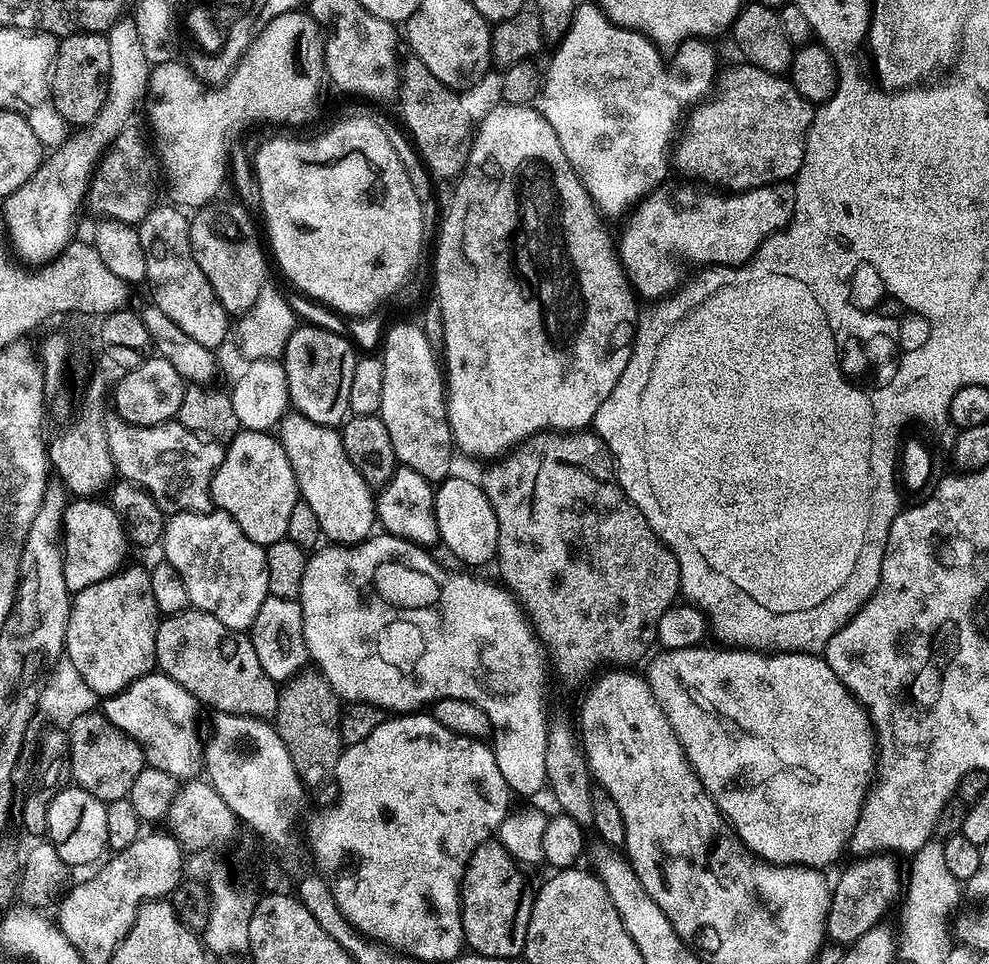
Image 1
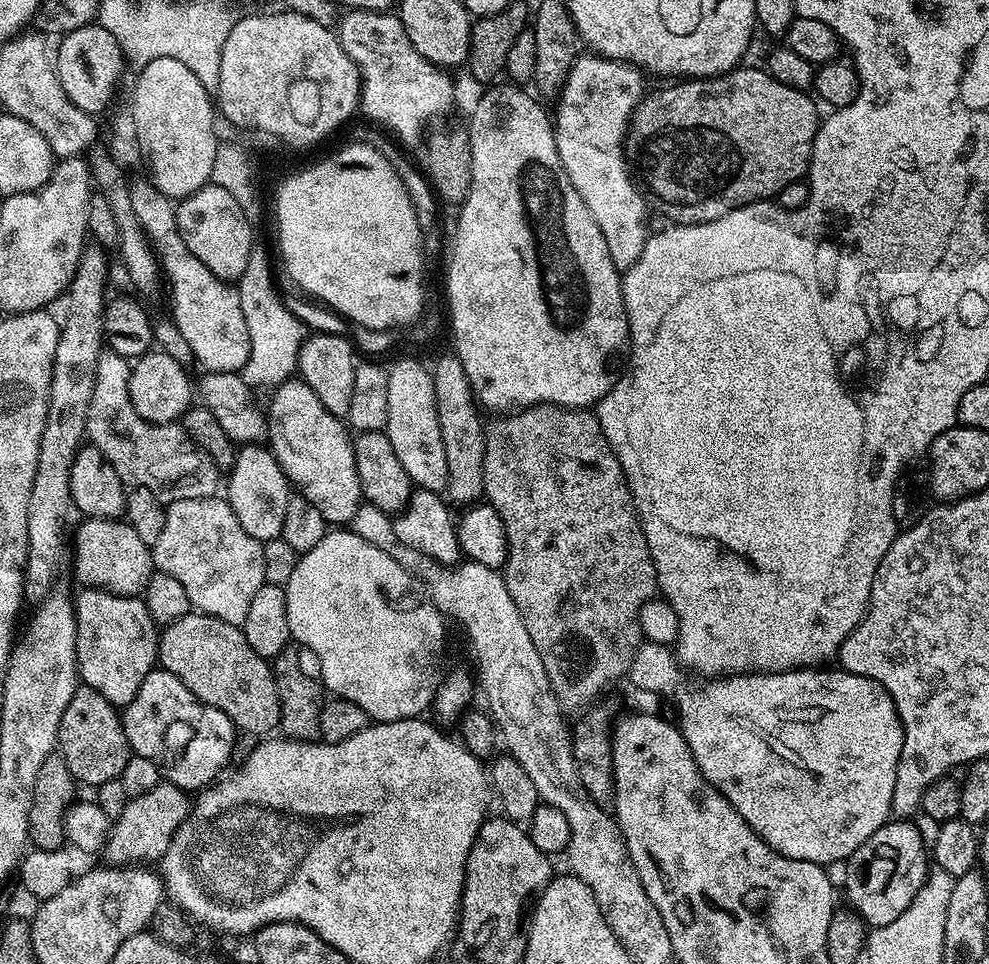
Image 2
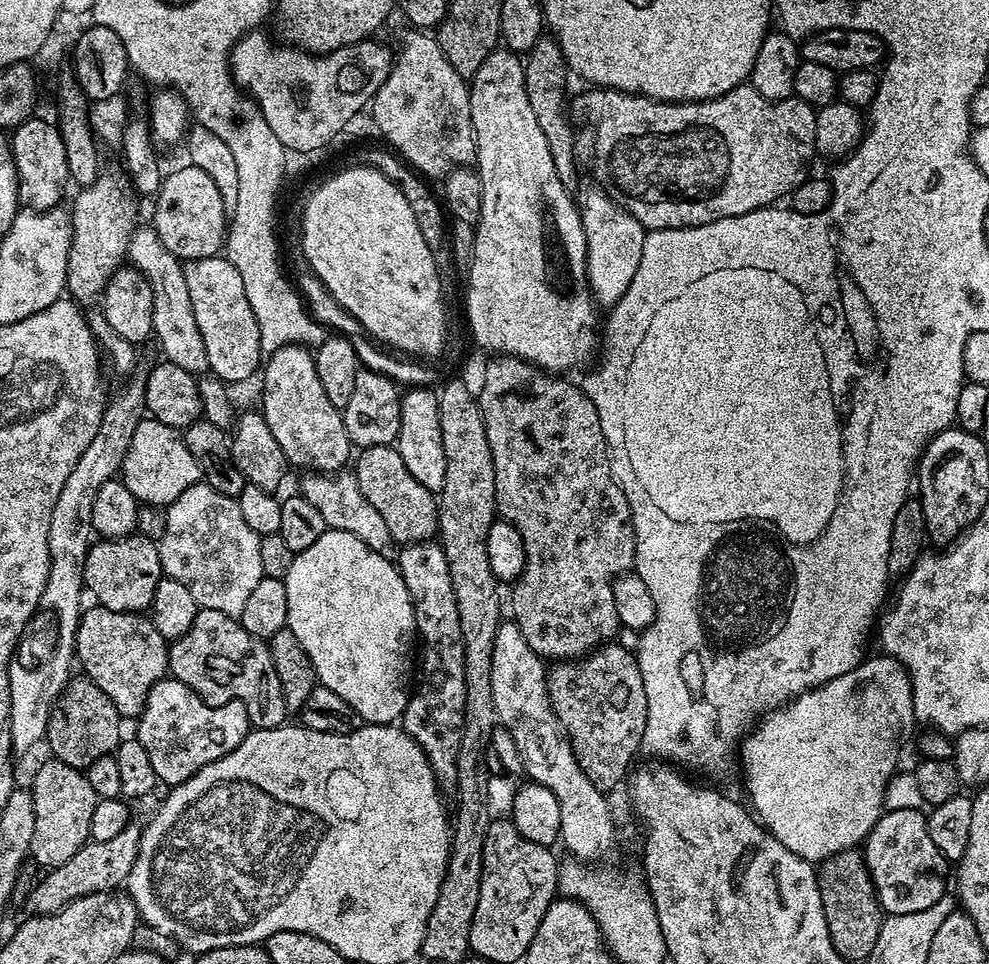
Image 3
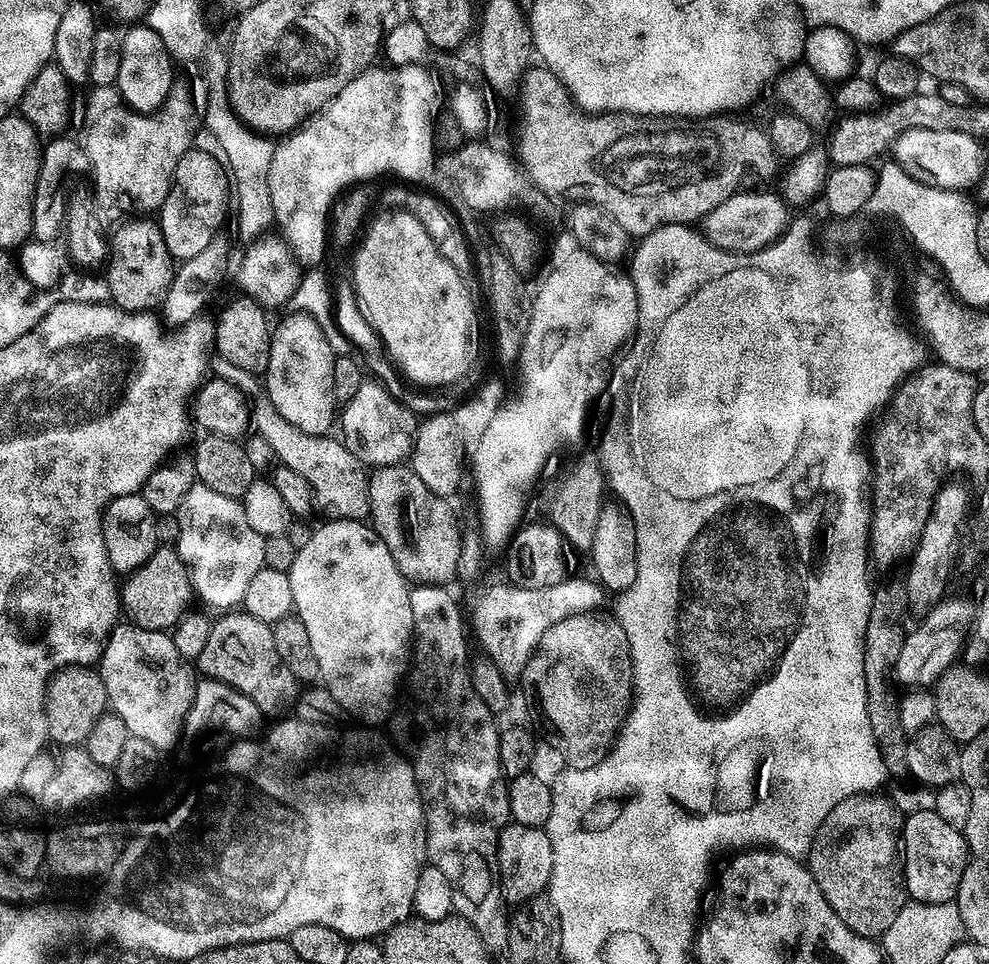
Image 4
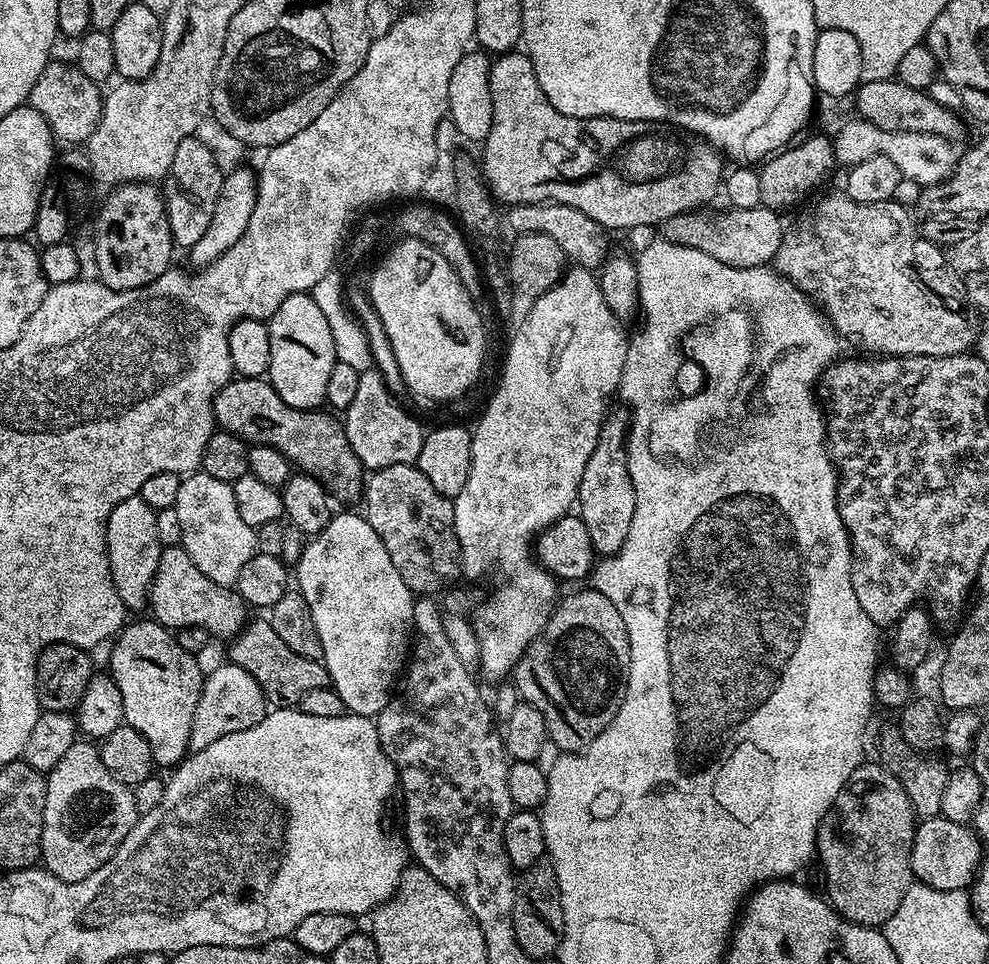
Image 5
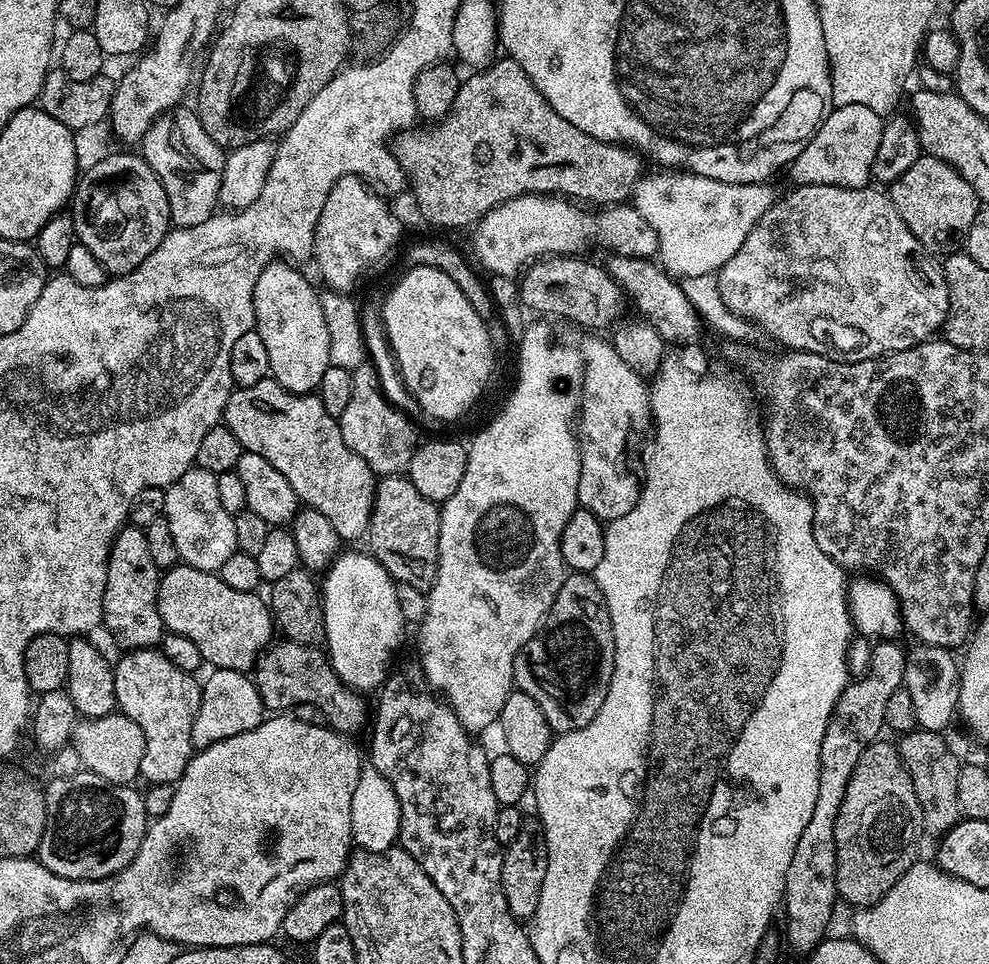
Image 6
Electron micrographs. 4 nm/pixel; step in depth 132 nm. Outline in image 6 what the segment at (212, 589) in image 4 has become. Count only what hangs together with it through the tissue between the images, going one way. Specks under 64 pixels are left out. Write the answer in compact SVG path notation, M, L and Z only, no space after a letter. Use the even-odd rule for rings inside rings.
M193 466L186 470L182 478L168 485L164 493L162 519L170 526L170 534L174 534L174 546L178 546L178 554L183 563L203 572L219 573L222 562L226 562L226 558L230 558L230 554L238 549L234 538L236 518L222 507L216 477L217 473L207 472L205 468Z

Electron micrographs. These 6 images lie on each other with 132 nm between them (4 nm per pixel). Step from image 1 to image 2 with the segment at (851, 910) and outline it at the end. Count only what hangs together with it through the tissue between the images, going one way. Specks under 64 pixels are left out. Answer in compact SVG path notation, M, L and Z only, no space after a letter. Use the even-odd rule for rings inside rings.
M896 818L874 830L874 834L870 834L870 838L866 838L866 842L862 842L862 846L858 846L858 850L854 850L854 854L848 857L843 868L847 907L859 914L869 929L881 928L890 926L890 922L894 922L894 918L898 918L898 914L902 914L902 910L914 902L918 890L922 890L930 871L930 852L919 827L907 819Z

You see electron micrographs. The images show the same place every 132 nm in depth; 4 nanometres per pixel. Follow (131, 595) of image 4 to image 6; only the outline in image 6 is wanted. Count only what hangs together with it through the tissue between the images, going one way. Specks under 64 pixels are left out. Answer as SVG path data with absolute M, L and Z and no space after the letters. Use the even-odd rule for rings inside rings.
M180 562L161 575L156 605L165 629L190 638L198 646L205 665L247 673L255 665L256 657L274 640L272 613L258 597L256 592L226 586L215 572L203 572Z

